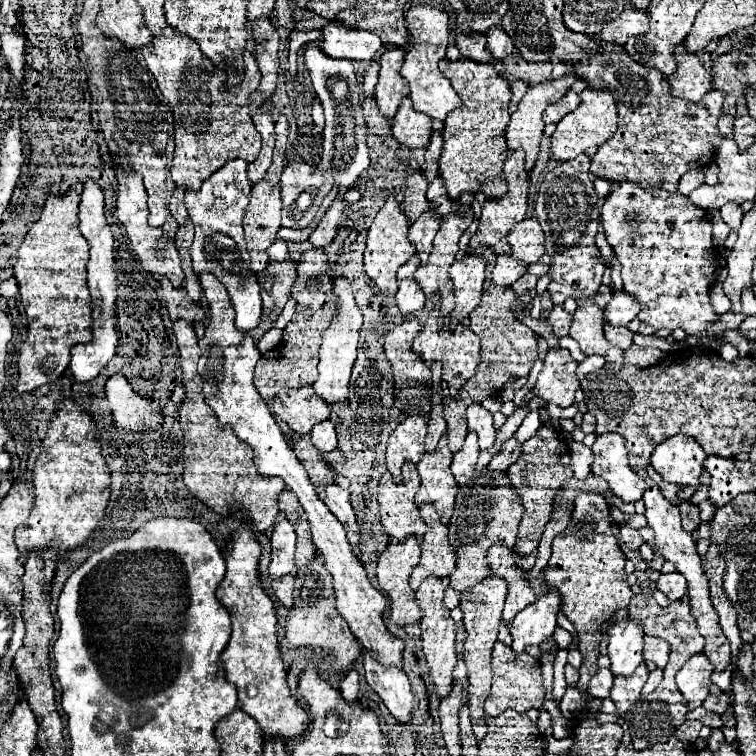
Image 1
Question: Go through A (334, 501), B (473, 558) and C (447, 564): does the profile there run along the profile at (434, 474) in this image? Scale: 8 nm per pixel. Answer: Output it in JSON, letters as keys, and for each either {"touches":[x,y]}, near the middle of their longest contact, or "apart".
{"A":"apart","B":{"touches":[453,505]},"C":{"touches":[436,511]}}

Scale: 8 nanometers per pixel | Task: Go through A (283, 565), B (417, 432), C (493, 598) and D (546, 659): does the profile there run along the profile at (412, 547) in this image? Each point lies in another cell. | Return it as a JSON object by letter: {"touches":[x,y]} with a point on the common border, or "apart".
{"A":"apart","B":"apart","C":"apart","D":"apart"}

